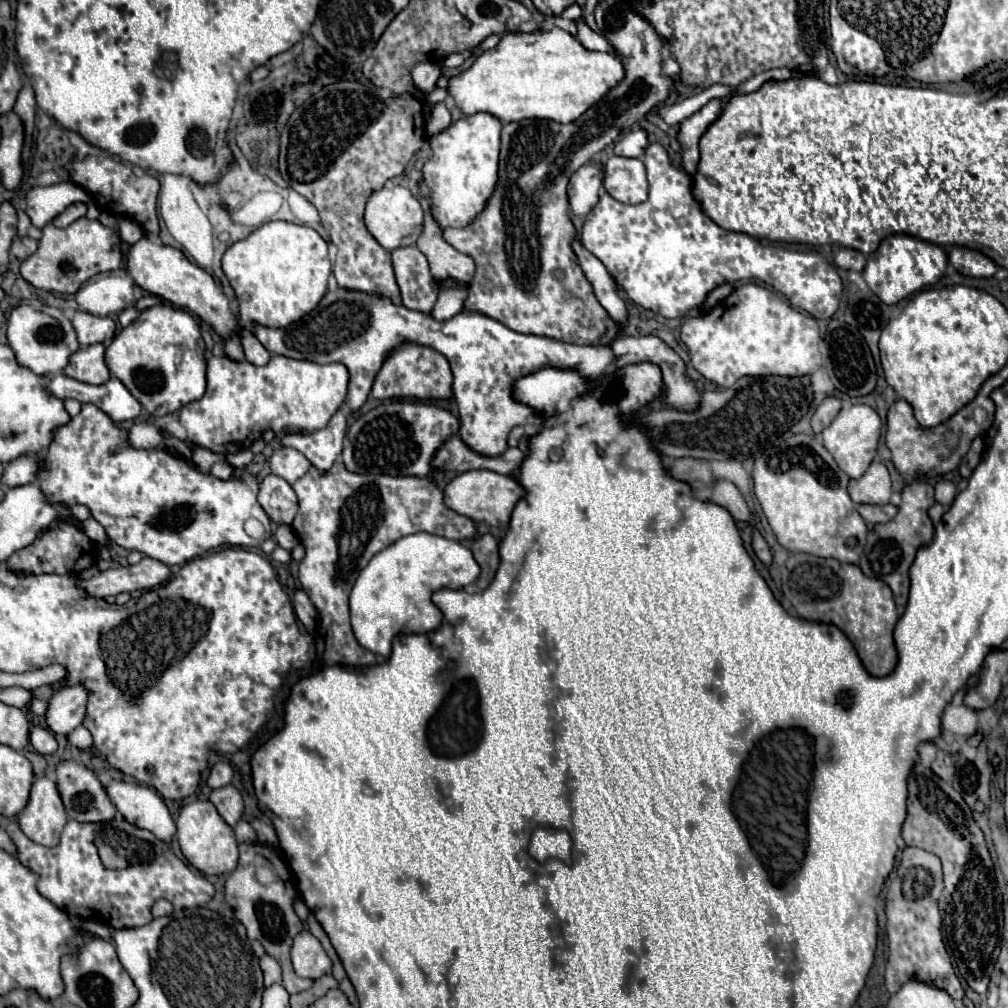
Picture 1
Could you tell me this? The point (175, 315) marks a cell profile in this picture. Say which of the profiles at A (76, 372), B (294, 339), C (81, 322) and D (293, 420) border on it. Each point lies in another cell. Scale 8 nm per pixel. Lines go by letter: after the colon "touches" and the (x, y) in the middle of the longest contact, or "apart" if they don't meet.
A: touches (105, 362)
B: apart
C: touches (112, 337)
D: touches (205, 387)

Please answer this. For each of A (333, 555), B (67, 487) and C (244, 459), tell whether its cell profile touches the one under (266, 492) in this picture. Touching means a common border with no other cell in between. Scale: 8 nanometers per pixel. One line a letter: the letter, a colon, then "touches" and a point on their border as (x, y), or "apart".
A: touches (298, 504)
B: touches (260, 504)
C: apart

